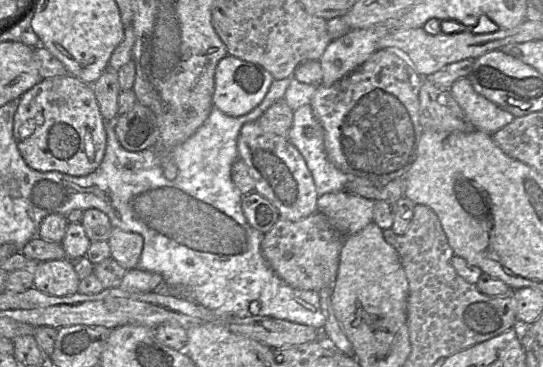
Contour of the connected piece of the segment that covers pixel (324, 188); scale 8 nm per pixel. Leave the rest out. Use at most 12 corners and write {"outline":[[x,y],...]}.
{"outline":[[309,104],[293,111],[287,139],[313,177],[318,196],[347,191],[357,176],[328,159],[323,128]]}

